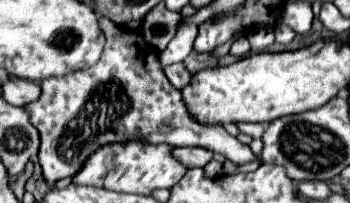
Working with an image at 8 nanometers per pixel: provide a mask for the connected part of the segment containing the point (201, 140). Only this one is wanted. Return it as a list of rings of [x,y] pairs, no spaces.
[[[104,16],[100,18],[100,28],[106,36],[106,46],[104,46],[100,60],[88,70],[80,70],[80,72],[72,72],[68,76],[44,80],[40,84],[42,86],[40,98],[34,100],[32,104],[24,106],[24,110],[30,114],[32,126],[38,128],[38,132],[40,132],[40,154],[38,156],[40,156],[42,174],[50,186],[60,178],[74,176],[82,168],[84,160],[98,146],[104,146],[108,142],[124,142],[124,140],[140,140],[142,138],[150,144],[166,142],[172,146],[208,148],[212,152],[224,154],[234,164],[244,164],[244,162],[256,160],[252,150],[246,144],[238,142],[234,136],[230,136],[222,126],[208,128],[208,124],[196,124],[196,120],[192,120],[192,116],[188,116],[188,108],[184,108],[182,92],[168,82],[166,74],[162,72],[158,52],[152,46],[148,46],[148,42],[144,40],[140,30],[128,30],[124,26],[112,24]]]

